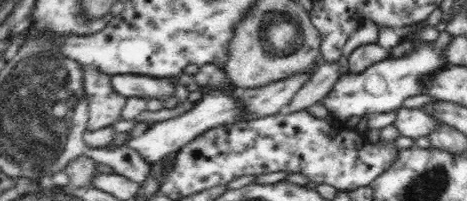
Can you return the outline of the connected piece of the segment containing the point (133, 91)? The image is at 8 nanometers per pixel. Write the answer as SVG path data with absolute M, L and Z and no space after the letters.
M114 74L110 75L110 77L112 77L114 91L125 98L136 96L136 98L168 100L176 92L176 87L174 87L174 83L170 79L136 74Z

